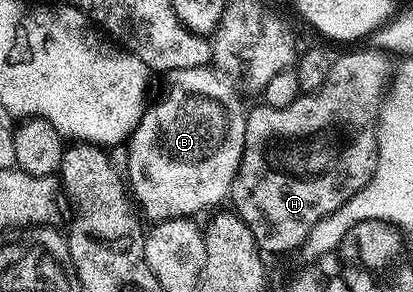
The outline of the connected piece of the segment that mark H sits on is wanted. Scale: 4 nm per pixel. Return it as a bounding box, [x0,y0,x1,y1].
[230,48,386,255]

